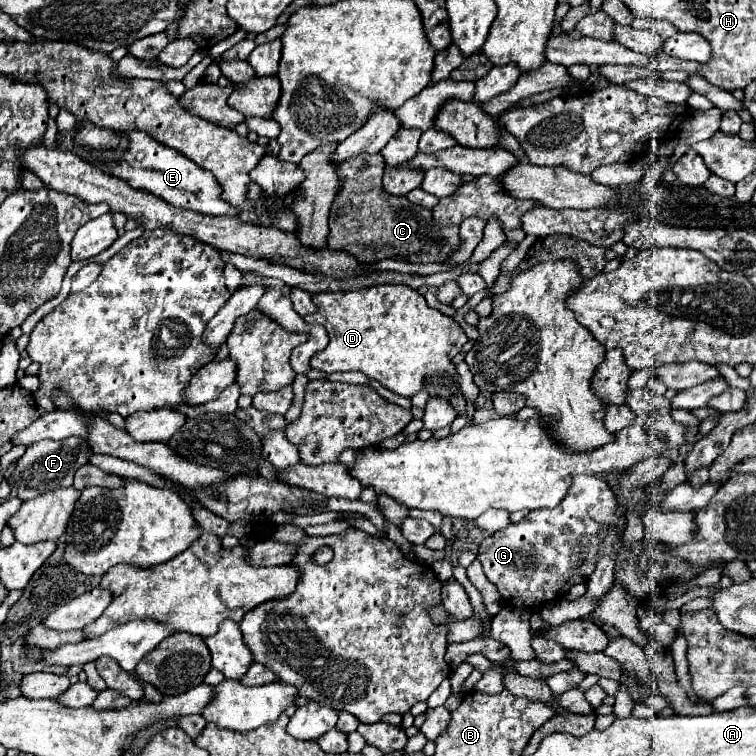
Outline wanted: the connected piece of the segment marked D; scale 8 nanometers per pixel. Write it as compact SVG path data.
M372 285L360 291L326 291L314 293L316 313L306 315L306 323L318 323L328 331L330 343L328 347L314 355L312 367L324 373L336 371L362 371L370 379L382 383L386 389L394 393L402 393L404 397L412 397L420 389L426 389L430 395L450 399L458 391L458 373L452 363L452 357L460 353L462 345L468 341L464 329L442 315L440 311L428 307L422 293L408 285Z

